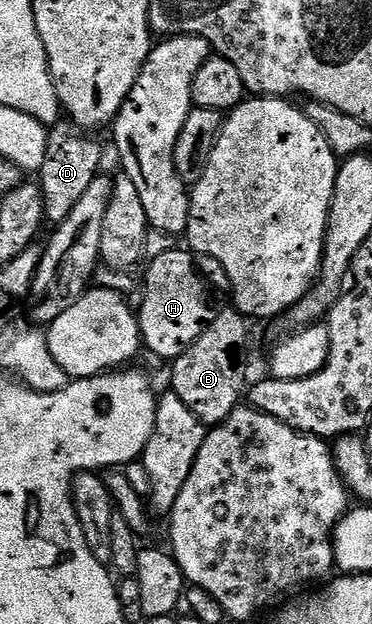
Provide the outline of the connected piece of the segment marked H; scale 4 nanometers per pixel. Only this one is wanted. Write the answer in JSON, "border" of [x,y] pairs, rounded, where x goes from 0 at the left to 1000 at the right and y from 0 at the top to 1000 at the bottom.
{"border":[[[476,396],[411,413],[392,431],[392,465],[382,470],[382,497],[374,494],[366,506],[371,527],[382,534],[384,554],[395,561],[403,558],[425,572],[449,572],[449,575],[481,572],[495,563],[505,563],[505,556],[516,556],[516,550],[538,543],[538,537],[548,537],[548,530],[575,516],[581,506],[575,482],[565,478],[565,470],[554,465],[530,428],[522,426],[522,417],[527,412],[519,404]]]}

